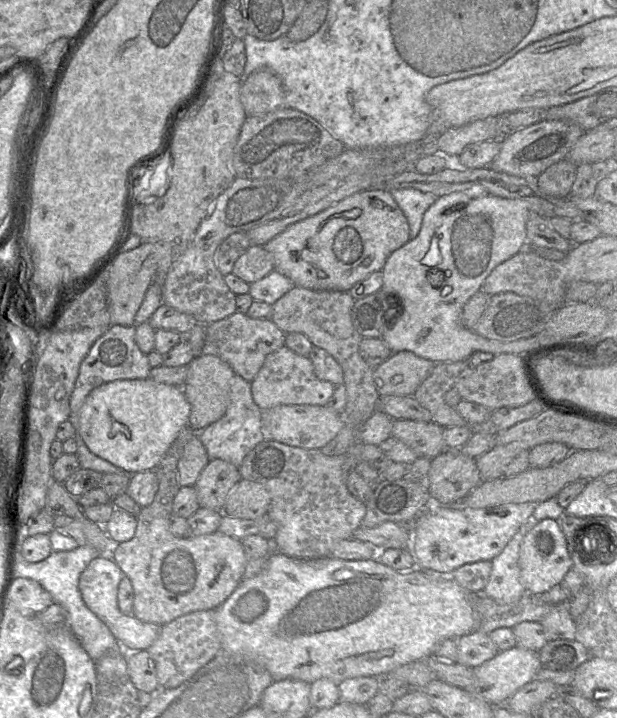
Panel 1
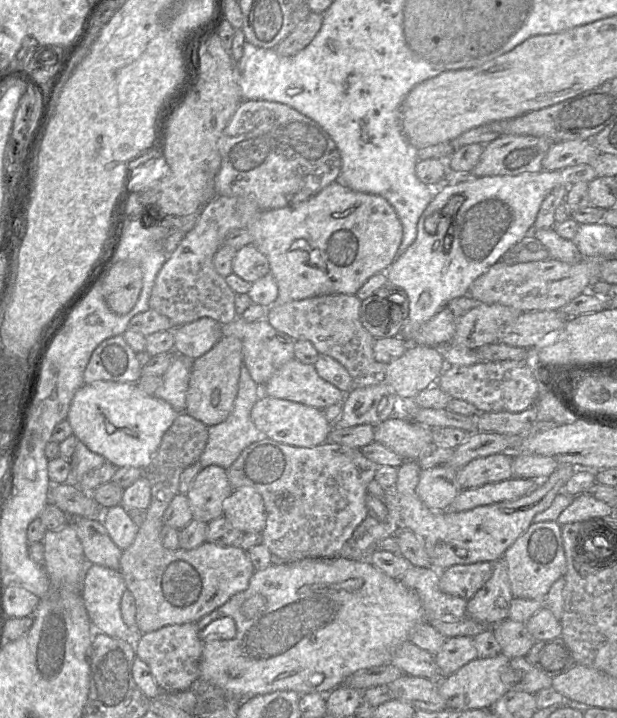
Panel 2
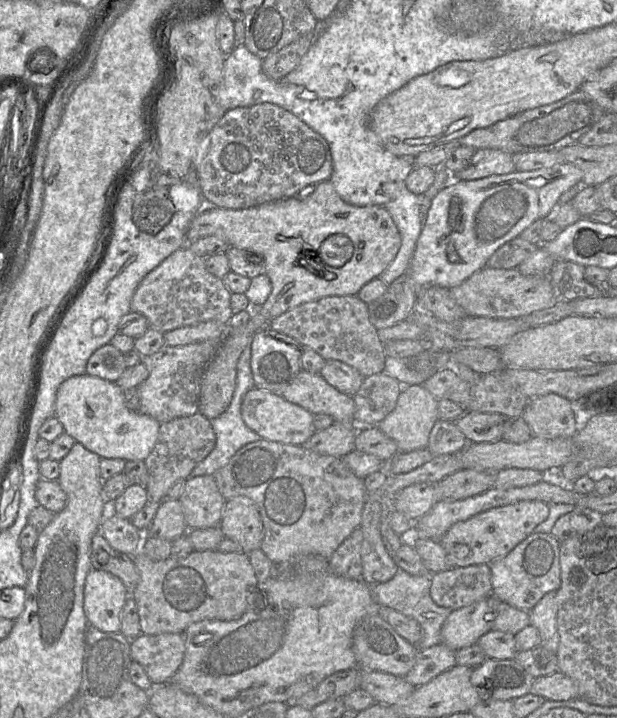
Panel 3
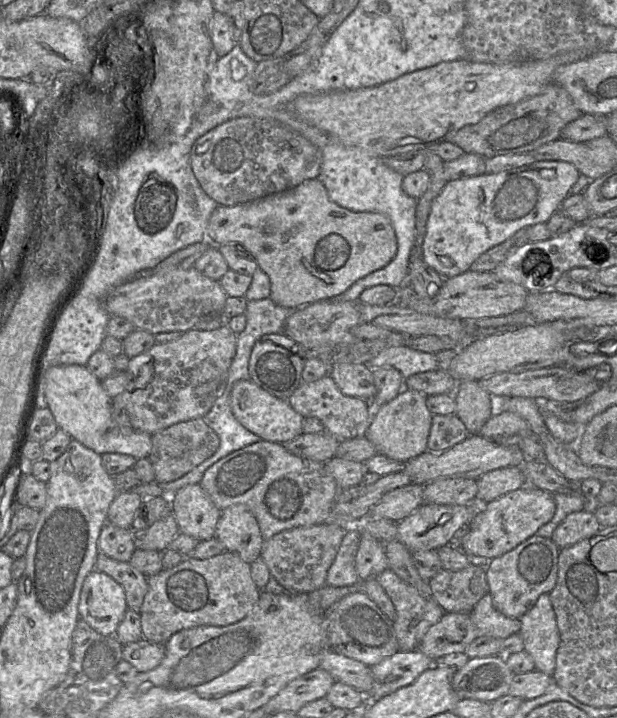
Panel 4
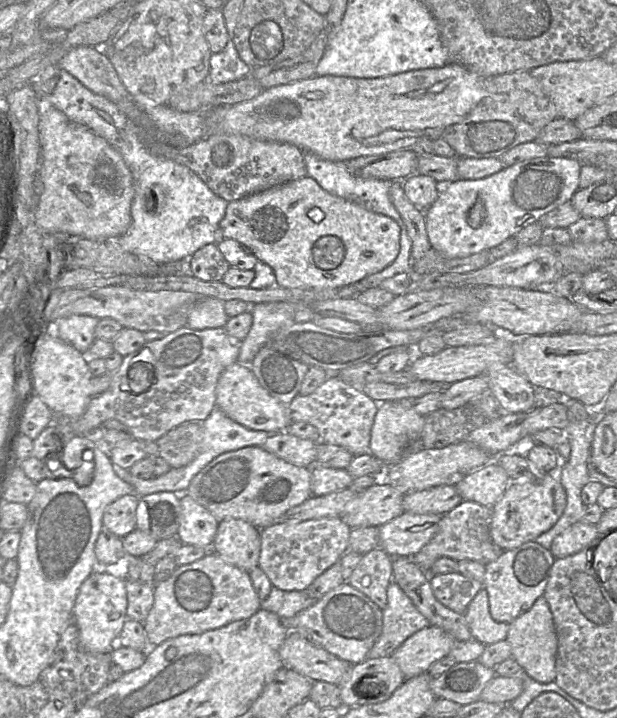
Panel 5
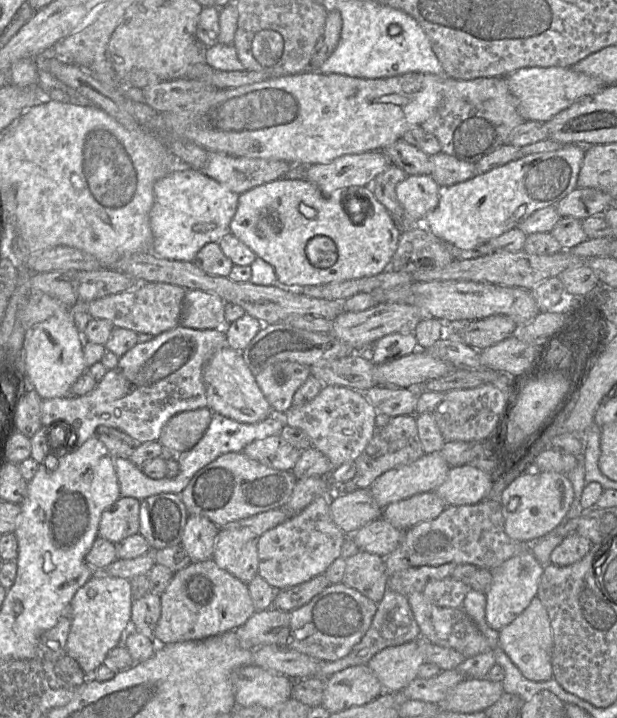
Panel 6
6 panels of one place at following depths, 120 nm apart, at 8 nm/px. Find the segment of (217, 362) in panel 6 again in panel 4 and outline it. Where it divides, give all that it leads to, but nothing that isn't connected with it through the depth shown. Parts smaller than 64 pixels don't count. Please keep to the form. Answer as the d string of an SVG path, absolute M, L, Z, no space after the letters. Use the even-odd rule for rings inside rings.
M251 379L234 383L230 404L233 415L247 430L258 435L262 440L285 443L302 434L303 418L286 400L279 399L259 387Z

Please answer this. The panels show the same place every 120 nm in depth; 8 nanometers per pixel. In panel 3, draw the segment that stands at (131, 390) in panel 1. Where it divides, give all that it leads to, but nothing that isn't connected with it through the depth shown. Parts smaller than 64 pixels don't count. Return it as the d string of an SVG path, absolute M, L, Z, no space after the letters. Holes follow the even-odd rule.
M88 374L72 376L60 384L56 393L55 417L62 424L64 432L87 450L101 458L121 458L125 461L144 461L149 456L157 441L161 424L149 415L128 409L125 405L125 391L116 383Z

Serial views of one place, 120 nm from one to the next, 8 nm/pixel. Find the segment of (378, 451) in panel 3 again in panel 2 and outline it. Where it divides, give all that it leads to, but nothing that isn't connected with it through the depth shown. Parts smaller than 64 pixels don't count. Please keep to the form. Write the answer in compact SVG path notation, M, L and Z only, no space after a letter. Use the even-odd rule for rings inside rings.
M393 415L375 425L374 441L388 447L404 460L416 460L433 443L433 438L430 428Z

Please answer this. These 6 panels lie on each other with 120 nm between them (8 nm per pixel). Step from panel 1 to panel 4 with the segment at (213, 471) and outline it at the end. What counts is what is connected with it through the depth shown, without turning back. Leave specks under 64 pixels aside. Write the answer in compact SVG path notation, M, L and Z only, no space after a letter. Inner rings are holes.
M200 484L187 485L169 497L171 512L180 533L198 541L215 536L222 510L214 504Z

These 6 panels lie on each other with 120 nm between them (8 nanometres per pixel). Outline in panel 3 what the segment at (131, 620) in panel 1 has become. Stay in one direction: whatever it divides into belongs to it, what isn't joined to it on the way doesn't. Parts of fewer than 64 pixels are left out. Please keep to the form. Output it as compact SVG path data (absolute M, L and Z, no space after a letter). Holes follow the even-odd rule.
M91 568L84 585L84 613L89 625L102 632L120 632L121 612L128 597L128 589L117 576L107 571Z

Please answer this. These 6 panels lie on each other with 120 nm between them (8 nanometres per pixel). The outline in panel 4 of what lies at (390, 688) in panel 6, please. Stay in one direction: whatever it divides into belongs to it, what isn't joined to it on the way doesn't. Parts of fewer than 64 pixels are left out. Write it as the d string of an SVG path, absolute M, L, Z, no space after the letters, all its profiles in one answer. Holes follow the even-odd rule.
M446 613L423 637L418 650L432 660L464 652L466 647L478 637L478 631L469 613Z

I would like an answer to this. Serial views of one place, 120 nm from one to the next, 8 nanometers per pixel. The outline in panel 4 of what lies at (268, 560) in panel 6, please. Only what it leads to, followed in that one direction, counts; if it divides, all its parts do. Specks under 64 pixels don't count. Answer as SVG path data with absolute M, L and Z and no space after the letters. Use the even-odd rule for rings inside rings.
M324 523L284 530L263 542L260 557L289 593L309 593L326 585L328 570L347 529L340 523Z

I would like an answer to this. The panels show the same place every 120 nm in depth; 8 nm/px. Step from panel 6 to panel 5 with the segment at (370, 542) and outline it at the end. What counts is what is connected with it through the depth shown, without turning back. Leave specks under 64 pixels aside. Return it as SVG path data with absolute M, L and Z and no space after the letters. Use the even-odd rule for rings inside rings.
M403 512L378 527L379 547L391 557L412 557L435 536L441 516Z

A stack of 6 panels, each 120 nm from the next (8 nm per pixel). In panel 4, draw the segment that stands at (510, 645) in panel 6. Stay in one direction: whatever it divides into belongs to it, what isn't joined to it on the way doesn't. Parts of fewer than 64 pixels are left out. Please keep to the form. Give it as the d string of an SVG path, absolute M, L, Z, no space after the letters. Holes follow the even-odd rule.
M549 593L541 594L520 622L519 634L524 641L524 651L534 660L534 671L553 676L560 634Z

